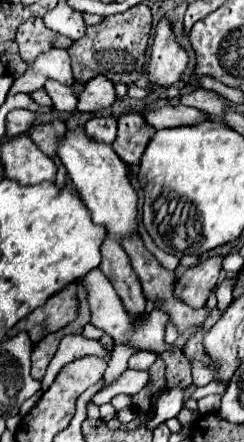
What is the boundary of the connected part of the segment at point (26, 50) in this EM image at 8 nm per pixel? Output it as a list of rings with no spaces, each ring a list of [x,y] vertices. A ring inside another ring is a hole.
[[[42,17],[28,19],[26,23],[22,23],[18,27],[18,33],[16,33],[16,41],[20,45],[20,57],[28,65],[32,65],[38,55],[42,55],[54,47],[54,41],[58,35],[60,33],[56,33],[44,25]]]

